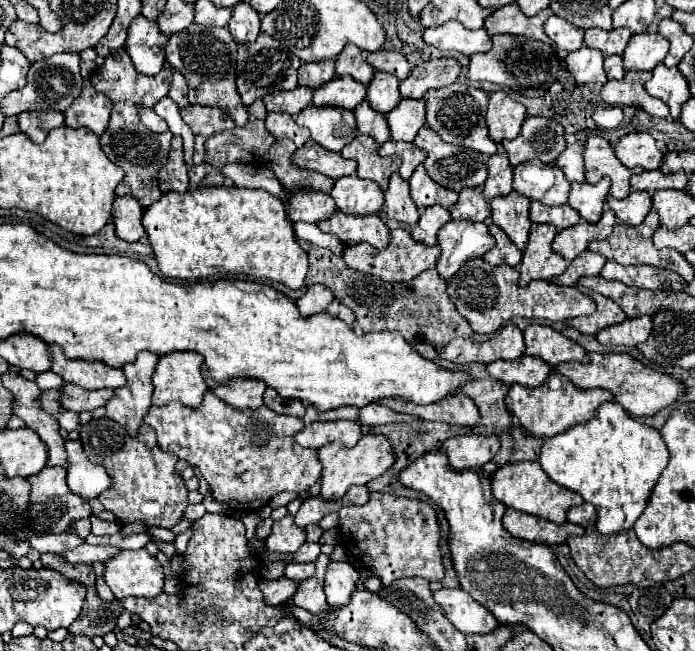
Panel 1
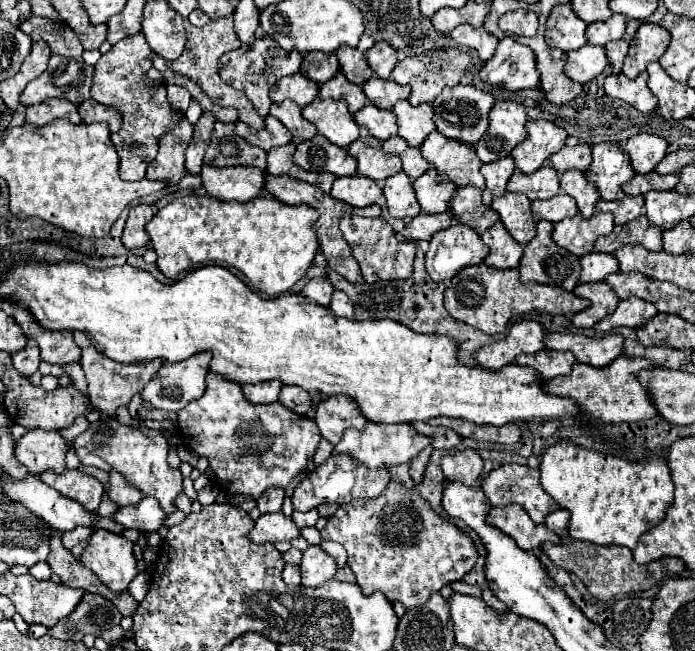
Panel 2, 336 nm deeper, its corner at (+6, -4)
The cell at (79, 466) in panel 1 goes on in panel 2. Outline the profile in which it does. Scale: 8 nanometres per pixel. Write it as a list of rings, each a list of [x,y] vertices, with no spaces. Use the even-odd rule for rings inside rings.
[[[145,497],[141,503],[137,503],[137,507],[119,507],[113,519],[123,527],[133,527],[145,533],[145,531],[157,531],[159,527],[163,527],[165,517],[167,515],[157,503],[157,499]]]

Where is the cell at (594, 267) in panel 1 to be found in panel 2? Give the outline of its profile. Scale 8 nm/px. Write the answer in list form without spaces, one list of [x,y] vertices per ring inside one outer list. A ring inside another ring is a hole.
[[[589,253],[581,257],[581,283],[603,281],[607,275],[619,271],[619,261],[611,253]]]

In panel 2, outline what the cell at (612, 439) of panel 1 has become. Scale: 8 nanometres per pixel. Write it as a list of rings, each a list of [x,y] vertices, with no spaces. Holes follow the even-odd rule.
[[[557,441],[543,453],[541,485],[571,513],[569,535],[595,545],[623,545],[635,549],[639,537],[665,519],[673,503],[673,479],[663,459],[651,455],[647,461],[627,461],[593,449],[577,447],[571,441]]]

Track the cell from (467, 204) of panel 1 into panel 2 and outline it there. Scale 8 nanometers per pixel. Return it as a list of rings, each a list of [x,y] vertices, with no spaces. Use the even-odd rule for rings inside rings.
[[[473,185],[457,187],[451,197],[449,209],[451,209],[451,215],[455,217],[455,221],[469,225],[479,235],[499,221],[499,215],[491,207],[483,205],[481,189],[473,187]]]

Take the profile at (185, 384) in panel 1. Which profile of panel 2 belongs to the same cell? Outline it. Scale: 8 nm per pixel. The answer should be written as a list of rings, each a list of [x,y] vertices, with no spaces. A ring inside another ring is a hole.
[[[201,351],[201,353],[193,355],[193,357],[187,357],[187,359],[177,361],[177,363],[163,361],[157,375],[153,375],[153,379],[141,391],[143,399],[147,403],[151,403],[155,409],[181,411],[183,407],[187,407],[187,403],[199,399],[205,393],[205,375],[209,371],[209,361],[211,361],[209,351]]]

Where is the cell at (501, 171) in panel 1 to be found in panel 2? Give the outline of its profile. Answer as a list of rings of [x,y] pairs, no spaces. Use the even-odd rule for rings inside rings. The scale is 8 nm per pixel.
[[[503,157],[503,159],[497,159],[489,165],[483,165],[481,167],[481,175],[485,177],[487,181],[487,187],[485,187],[485,197],[487,197],[487,203],[493,199],[493,197],[501,197],[507,189],[507,181],[509,177],[513,175],[515,171],[515,161],[513,157]]]

